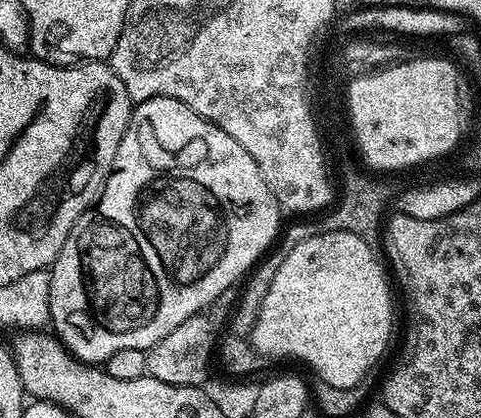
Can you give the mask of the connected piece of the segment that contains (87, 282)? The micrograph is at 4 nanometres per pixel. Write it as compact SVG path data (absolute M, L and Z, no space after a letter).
M152 98L134 105L133 115L129 117L129 127L125 129L123 140L119 144L119 152L115 152L113 169L101 189L101 197L95 205L79 216L77 223L71 228L57 261L51 267L51 312L49 321L51 330L62 346L74 358L86 364L104 364L115 352L123 352L123 348L139 348L148 352L153 345L167 332L179 328L183 320L200 315L204 308L212 307L214 300L228 288L236 286L261 261L263 255L278 241L282 229L282 211L273 199L267 180L263 180L263 172L253 157L239 144L239 140L231 140L223 128L211 124L199 117L187 104L174 98Z

